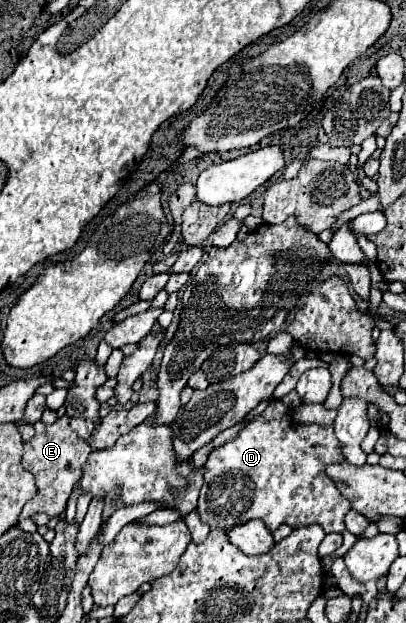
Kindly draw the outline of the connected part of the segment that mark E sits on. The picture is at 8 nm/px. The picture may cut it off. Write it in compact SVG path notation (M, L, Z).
M63 415L53 425L45 425L45 423L37 421L33 427L35 427L35 437L25 443L25 453L23 453L21 465L35 475L37 495L23 507L21 515L23 515L23 519L31 517L33 513L47 513L49 517L57 517L65 512L71 489L81 479L81 465L87 461L91 449L69 427L67 415Z

